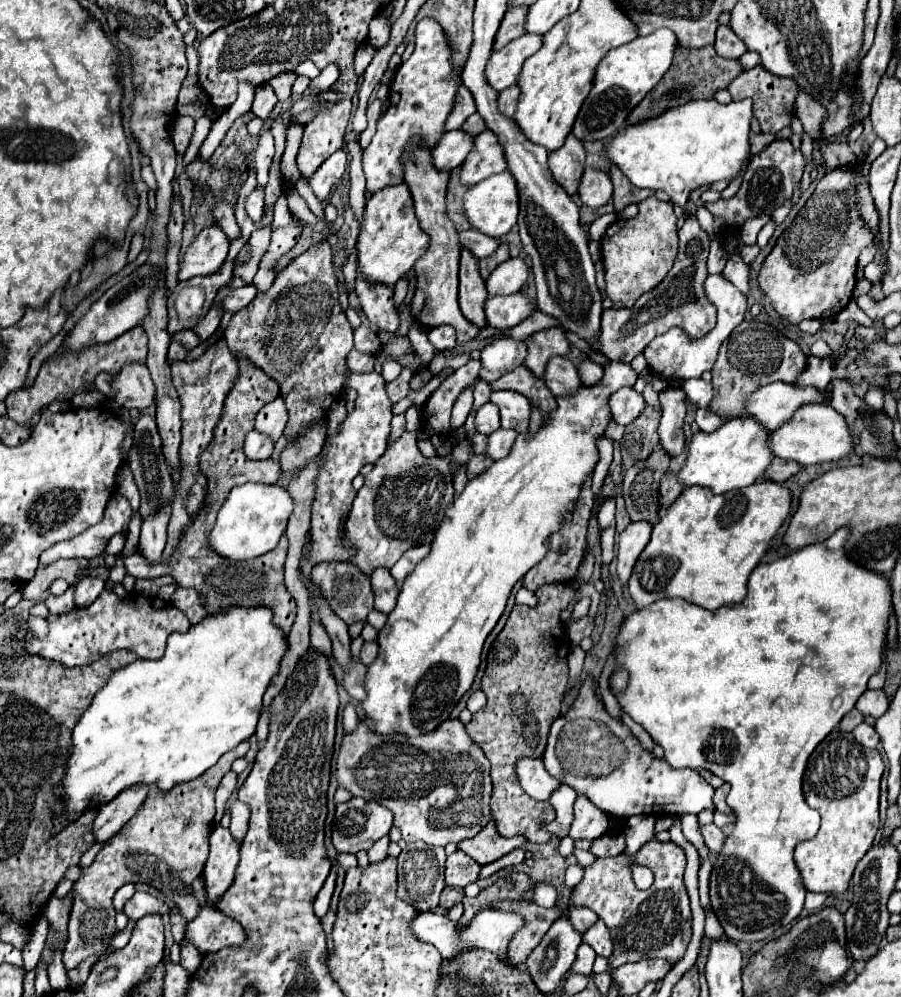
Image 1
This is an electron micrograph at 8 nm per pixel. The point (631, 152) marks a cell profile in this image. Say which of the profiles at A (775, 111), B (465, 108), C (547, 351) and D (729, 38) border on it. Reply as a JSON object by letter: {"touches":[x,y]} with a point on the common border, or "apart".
{"A":{"touches":[752,103]},"B":"apart","C":"apart","D":"apart"}

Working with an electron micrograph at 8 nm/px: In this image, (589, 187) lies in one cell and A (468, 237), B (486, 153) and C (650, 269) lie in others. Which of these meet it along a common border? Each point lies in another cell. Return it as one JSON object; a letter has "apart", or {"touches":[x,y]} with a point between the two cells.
{"A":"apart","B":"apart","C":"apart"}

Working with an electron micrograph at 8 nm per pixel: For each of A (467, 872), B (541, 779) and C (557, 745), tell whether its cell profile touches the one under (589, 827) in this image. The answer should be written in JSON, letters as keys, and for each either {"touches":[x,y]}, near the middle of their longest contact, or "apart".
{"A":"apart","B":"apart","C":{"touches":[594,804]}}

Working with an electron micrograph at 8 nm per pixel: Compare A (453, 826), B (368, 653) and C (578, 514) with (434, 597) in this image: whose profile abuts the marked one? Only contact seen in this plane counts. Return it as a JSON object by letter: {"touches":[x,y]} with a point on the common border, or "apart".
{"A":{"touches":[400,732]},"B":{"touches":[377,653]},"C":{"touches":[559,527]}}

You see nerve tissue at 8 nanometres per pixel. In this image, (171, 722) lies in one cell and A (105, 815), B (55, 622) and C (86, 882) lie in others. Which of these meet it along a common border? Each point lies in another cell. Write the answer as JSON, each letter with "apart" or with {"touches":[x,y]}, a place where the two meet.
{"A":{"touches":[122,790]},"B":{"touches":[166,645]},"C":{"touches":[200,774]}}

